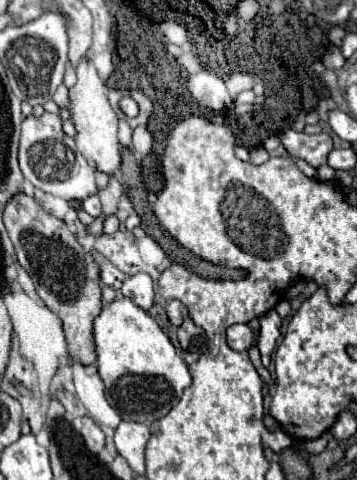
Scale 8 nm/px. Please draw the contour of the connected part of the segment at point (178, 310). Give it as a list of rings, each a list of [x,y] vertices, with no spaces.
[[[169,300],[167,302],[167,316],[173,326],[181,326],[181,322],[187,318],[187,308],[179,300]]]

